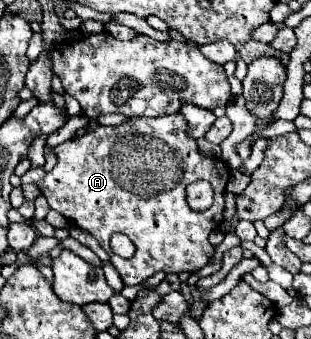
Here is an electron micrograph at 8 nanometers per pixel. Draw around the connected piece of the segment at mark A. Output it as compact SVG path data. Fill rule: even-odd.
M181 114L159 116L159 118L135 118L129 124L121 126L99 126L93 132L87 132L79 138L71 138L57 146L59 162L57 166L45 174L45 178L37 184L41 194L47 198L49 206L73 220L81 230L89 232L101 248L111 256L111 264L119 272L125 286L135 286L155 272L195 272L203 268L213 254L213 246L209 244L209 234L219 228L223 220L223 192L229 180L229 168L219 158L207 158L199 152L197 142L187 134L187 124ZM195 180L211 182L215 190L215 202L211 208L203 212L195 212L189 208L185 198L185 186ZM113 232L123 232L131 238L137 252L133 258L125 260L111 252L109 238Z

